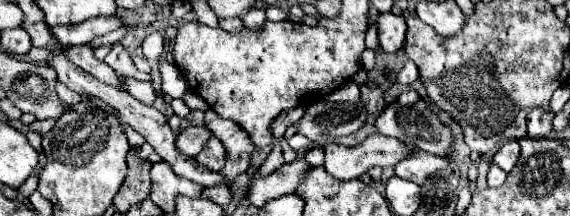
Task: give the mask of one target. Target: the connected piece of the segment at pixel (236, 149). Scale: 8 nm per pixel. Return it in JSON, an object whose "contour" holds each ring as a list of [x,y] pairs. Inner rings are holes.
{"contour":[[[206,110],[206,128],[210,128],[210,132],[222,140],[224,148],[226,148],[226,164],[220,170],[226,178],[234,180],[238,174],[246,172],[250,168],[252,162],[252,154],[254,154],[254,144],[250,142],[246,130],[242,130],[238,124],[234,124],[232,120],[226,120],[222,116],[218,116],[214,110]]]}

